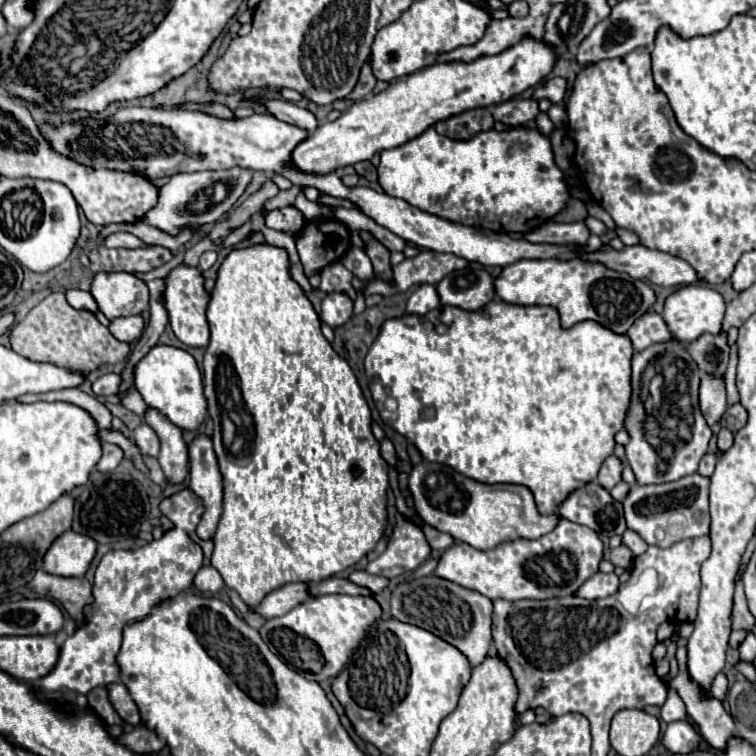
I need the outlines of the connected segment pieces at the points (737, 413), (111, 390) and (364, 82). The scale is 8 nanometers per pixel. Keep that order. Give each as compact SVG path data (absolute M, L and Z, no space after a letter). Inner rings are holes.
M741 403L731 405L731 407L725 411L725 415L721 417L721 425L727 427L727 429L731 429L731 433L737 433L745 423L747 423L747 411L743 409Z
M105 373L93 381L93 391L95 395L115 395L119 393L119 385L121 385L119 373Z
M367 61L367 63L363 65L363 69L361 69L359 83L357 83L355 89L351 91L349 99L351 99L351 101L361 101L361 99L365 99L365 97L375 89L375 83L377 83L377 79L375 79L375 75L371 73L371 61Z

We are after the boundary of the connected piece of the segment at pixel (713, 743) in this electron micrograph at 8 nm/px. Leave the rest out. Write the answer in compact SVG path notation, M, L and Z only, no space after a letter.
M685 645L677 647L677 661L679 661L679 675L669 683L685 701L687 713L701 731L703 739L711 749L719 753L725 749L727 741L735 737L735 723L733 717L723 709L723 705L713 697L703 697L699 685L695 685L687 675L687 649Z

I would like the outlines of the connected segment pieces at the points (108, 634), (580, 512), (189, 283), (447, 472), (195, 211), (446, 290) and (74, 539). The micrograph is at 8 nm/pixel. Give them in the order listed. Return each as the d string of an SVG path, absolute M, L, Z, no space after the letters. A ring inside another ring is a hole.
M185 487L171 497L161 499L159 509L169 517L173 529L165 531L161 539L153 539L145 547L133 551L109 551L101 557L93 579L93 603L83 607L85 621L75 627L73 635L67 635L59 647L55 667L51 673L31 683L31 691L43 693L43 689L59 691L63 687L87 695L97 685L117 683L119 667L115 655L121 647L123 625L145 619L159 601L175 597L193 585L195 573L203 567L203 549L191 541L189 535L195 531L195 525L199 525L199 517L203 517L203 501ZM167 539L177 539L177 547Z
M587 483L573 491L559 507L559 515L585 525L601 537L623 535L627 525L623 517L623 505L611 497L599 483Z
M179 265L173 269L167 279L165 279L165 293L163 293L163 303L169 313L169 323L173 327L173 333L181 343L187 347L205 347L209 343L209 325L205 317L205 309L209 303L209 293L203 289L205 279L201 277L199 269Z
M421 461L419 465L415 465L409 475L409 489L415 499L415 509L425 523L481 551L521 537L539 539L541 535L549 533L559 521L557 515L541 515L537 511L533 495L527 487L485 485L457 473L443 463Z
M227 169L227 171L199 171L199 173L179 173L173 175L165 185L159 187L159 197L155 203L155 209L149 209L143 215L143 223L161 229L167 235L179 235L181 231L197 225L215 223L221 215L225 215L233 203L241 197L245 187L251 181L251 173L247 169ZM217 185L223 187L225 197L219 199L215 195Z
M467 267L453 271L437 283L441 305L477 311L495 299L493 277L481 267Z
M61 533L43 557L43 571L61 577L83 577L91 565L97 543L81 533Z

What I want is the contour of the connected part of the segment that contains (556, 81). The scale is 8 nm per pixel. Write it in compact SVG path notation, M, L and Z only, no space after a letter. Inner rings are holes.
M553 77L553 79L547 79L541 85L537 85L535 91L533 91L533 95L531 95L531 99L535 99L535 101L549 99L551 103L561 103L563 97L565 97L565 91L567 91L565 79Z

